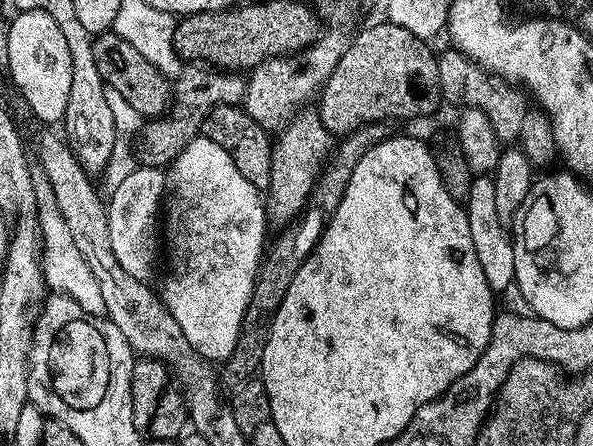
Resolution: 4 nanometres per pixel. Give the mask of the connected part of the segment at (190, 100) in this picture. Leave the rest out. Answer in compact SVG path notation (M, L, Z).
M187 61L177 78L172 82L172 102L170 109L165 114L149 119L146 126L136 138L136 158L141 165L165 167L173 162L180 152L193 138L199 137L202 125L217 106L241 106L246 95L246 78L241 73L231 72L229 69L207 64L205 62Z

